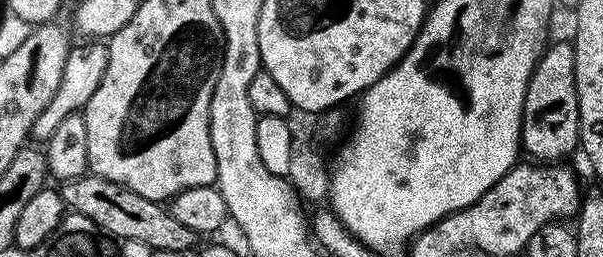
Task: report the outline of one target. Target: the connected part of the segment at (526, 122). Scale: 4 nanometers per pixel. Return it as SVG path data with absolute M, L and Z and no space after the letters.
M568 39L557 40L542 51L527 86L521 115L521 146L524 155L537 162L561 162L579 148L581 119L575 82L575 50Z

